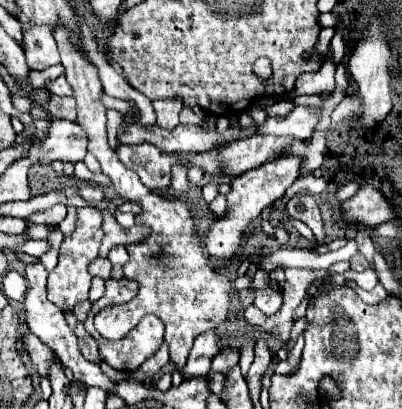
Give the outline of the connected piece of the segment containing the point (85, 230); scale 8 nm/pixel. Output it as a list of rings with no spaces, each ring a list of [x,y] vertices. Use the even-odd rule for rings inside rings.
[[[81,207],[81,209],[77,209],[77,215],[79,215],[77,227],[75,227],[71,237],[63,239],[61,253],[59,253],[59,263],[49,273],[49,279],[47,279],[49,301],[55,303],[63,311],[65,309],[71,311],[77,301],[85,301],[87,299],[89,287],[91,287],[91,275],[87,273],[87,265],[97,257],[99,245],[101,245],[101,239],[103,239],[99,209],[95,209],[95,207]]]

